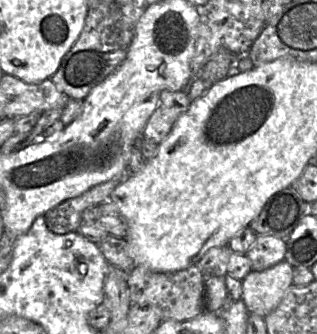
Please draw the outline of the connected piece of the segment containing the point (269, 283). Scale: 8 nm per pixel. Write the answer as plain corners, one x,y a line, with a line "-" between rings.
286,261
262,270
251,270
242,279
242,300
249,313
266,317
293,284
294,268

